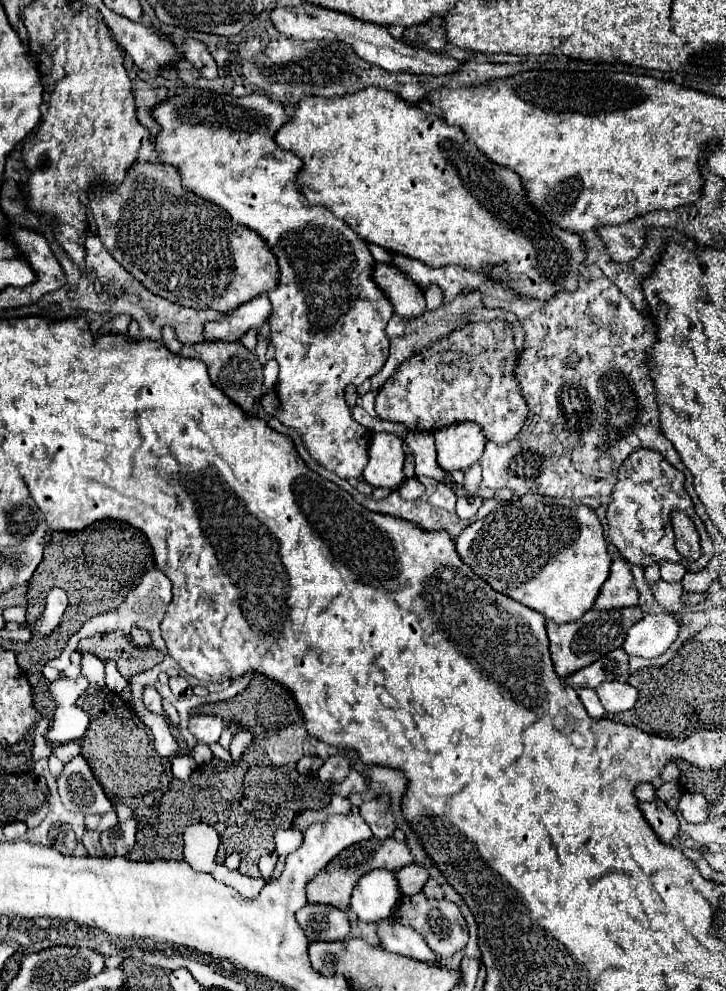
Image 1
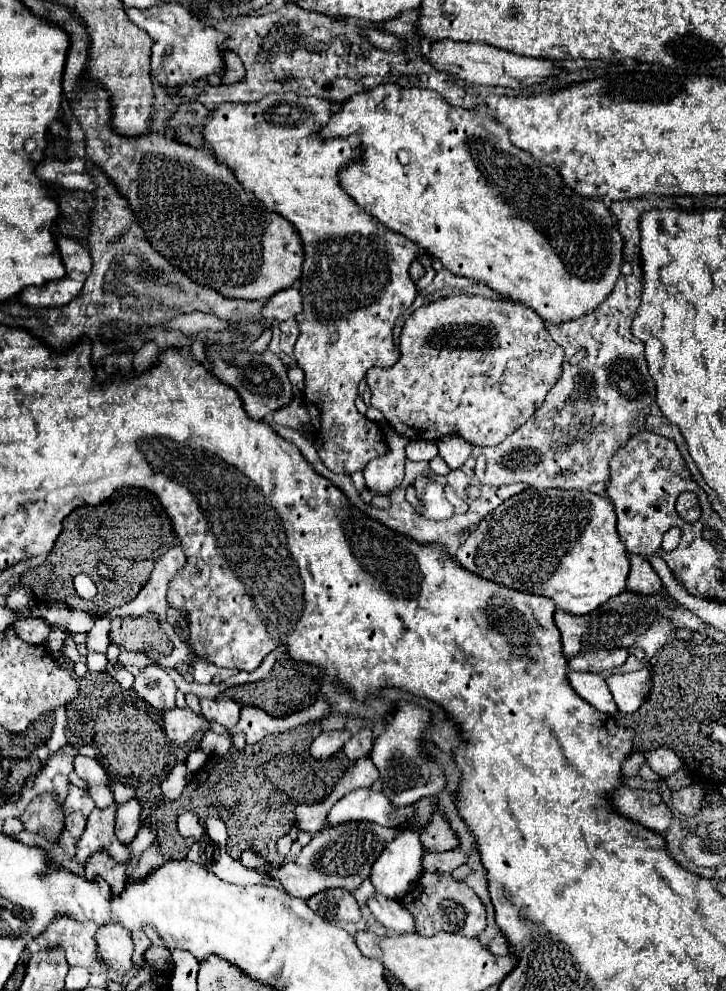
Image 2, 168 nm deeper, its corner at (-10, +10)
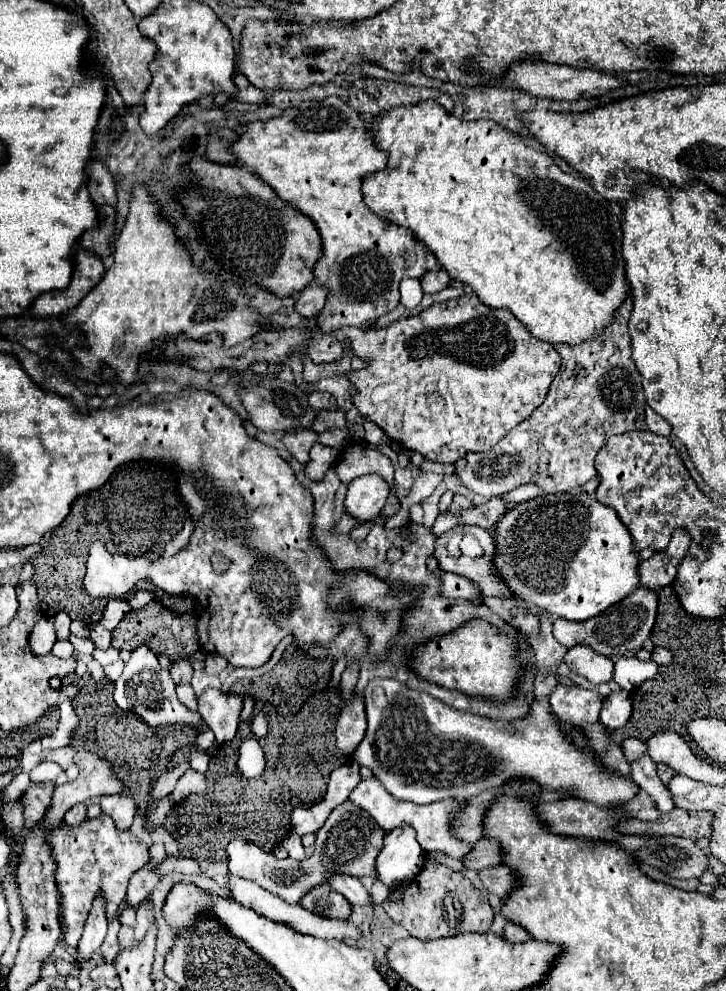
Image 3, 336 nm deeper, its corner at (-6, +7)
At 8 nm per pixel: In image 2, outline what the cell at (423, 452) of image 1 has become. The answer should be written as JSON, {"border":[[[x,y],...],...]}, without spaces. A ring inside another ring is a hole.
{"border":[[[411,440],[407,446],[405,446],[405,454],[407,454],[407,460],[413,460],[413,462],[419,462],[419,460],[431,460],[437,456],[437,442],[421,442],[421,440]]]}

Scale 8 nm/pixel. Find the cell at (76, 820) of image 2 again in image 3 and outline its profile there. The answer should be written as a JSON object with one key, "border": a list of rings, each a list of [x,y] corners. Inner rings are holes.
{"border":[[[79,803],[79,805],[75,805],[75,807],[71,807],[67,813],[65,813],[65,825],[69,825],[69,827],[79,827],[83,821],[87,819],[87,807],[85,807],[85,803]]]}

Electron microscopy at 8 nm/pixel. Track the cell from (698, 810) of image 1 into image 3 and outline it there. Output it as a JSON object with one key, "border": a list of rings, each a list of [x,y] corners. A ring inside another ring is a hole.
{"border":[[[643,755],[639,761],[631,763],[631,775],[633,781],[653,797],[661,813],[669,813],[675,807],[673,795],[667,785],[663,785],[663,781],[659,779],[657,765],[649,759],[649,755]]]}

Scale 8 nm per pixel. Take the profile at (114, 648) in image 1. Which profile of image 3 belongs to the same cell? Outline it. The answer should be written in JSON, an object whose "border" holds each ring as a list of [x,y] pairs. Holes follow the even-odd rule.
{"border":[[[153,601],[151,605],[127,613],[121,623],[113,629],[113,641],[111,645],[121,651],[133,651],[139,645],[149,645],[153,653],[165,655],[171,663],[177,659],[187,659],[191,653],[199,649],[197,643],[197,629],[195,629],[195,617],[193,615],[177,615],[169,611],[165,605]]]}

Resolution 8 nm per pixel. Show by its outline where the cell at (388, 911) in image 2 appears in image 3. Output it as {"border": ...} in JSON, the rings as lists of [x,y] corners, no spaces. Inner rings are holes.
{"border":[[[333,875],[329,877],[329,885],[339,891],[351,905],[375,905],[371,893],[361,885],[361,881],[357,877],[349,877],[349,875]]]}

